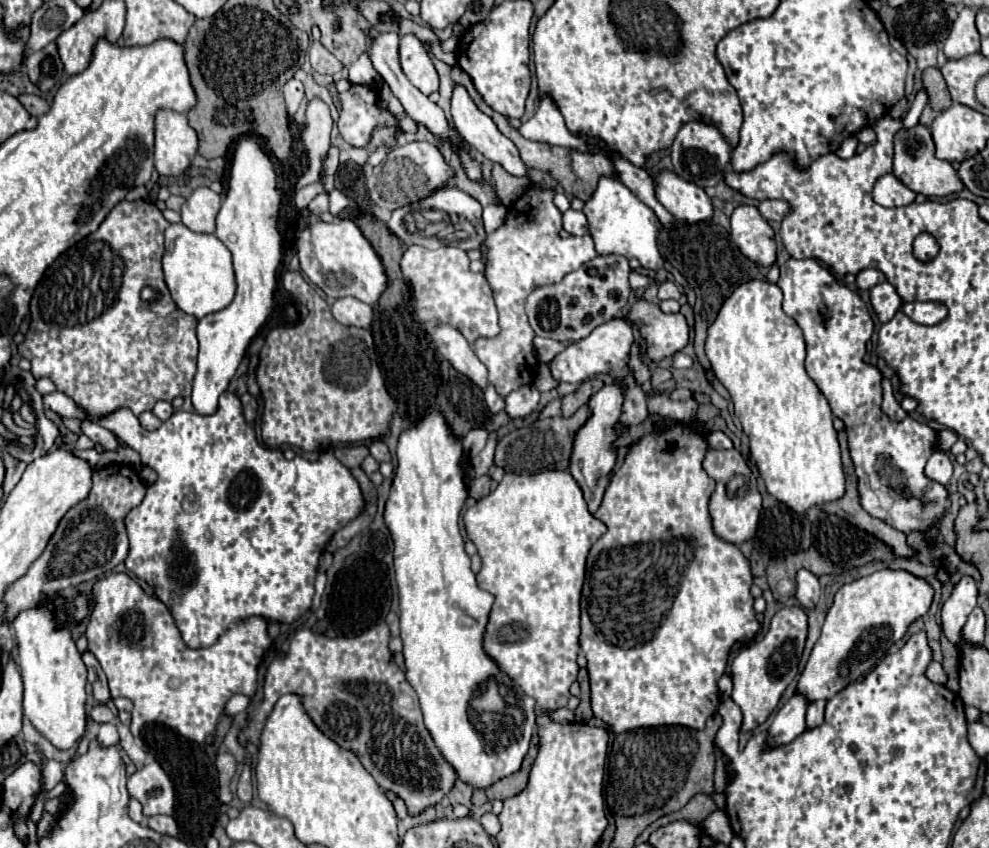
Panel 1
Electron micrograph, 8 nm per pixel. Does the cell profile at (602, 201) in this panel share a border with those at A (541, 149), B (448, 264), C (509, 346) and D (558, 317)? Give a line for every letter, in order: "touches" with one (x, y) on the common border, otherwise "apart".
A: touches (596, 185)
B: apart
C: touches (593, 244)
D: touches (616, 254)

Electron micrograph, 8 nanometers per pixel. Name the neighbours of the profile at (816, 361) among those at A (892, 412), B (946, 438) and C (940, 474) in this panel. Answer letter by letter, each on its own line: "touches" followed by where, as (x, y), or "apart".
A: touches (882, 410)
B: touches (936, 441)
C: touches (928, 477)

